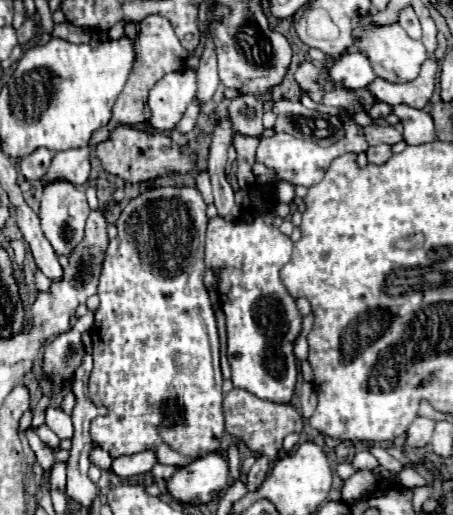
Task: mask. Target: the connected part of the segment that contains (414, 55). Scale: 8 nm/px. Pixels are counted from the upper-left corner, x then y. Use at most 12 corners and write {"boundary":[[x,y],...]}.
{"boundary":[[354,18],[354,46],[392,84],[418,78],[428,52],[400,24]]}

